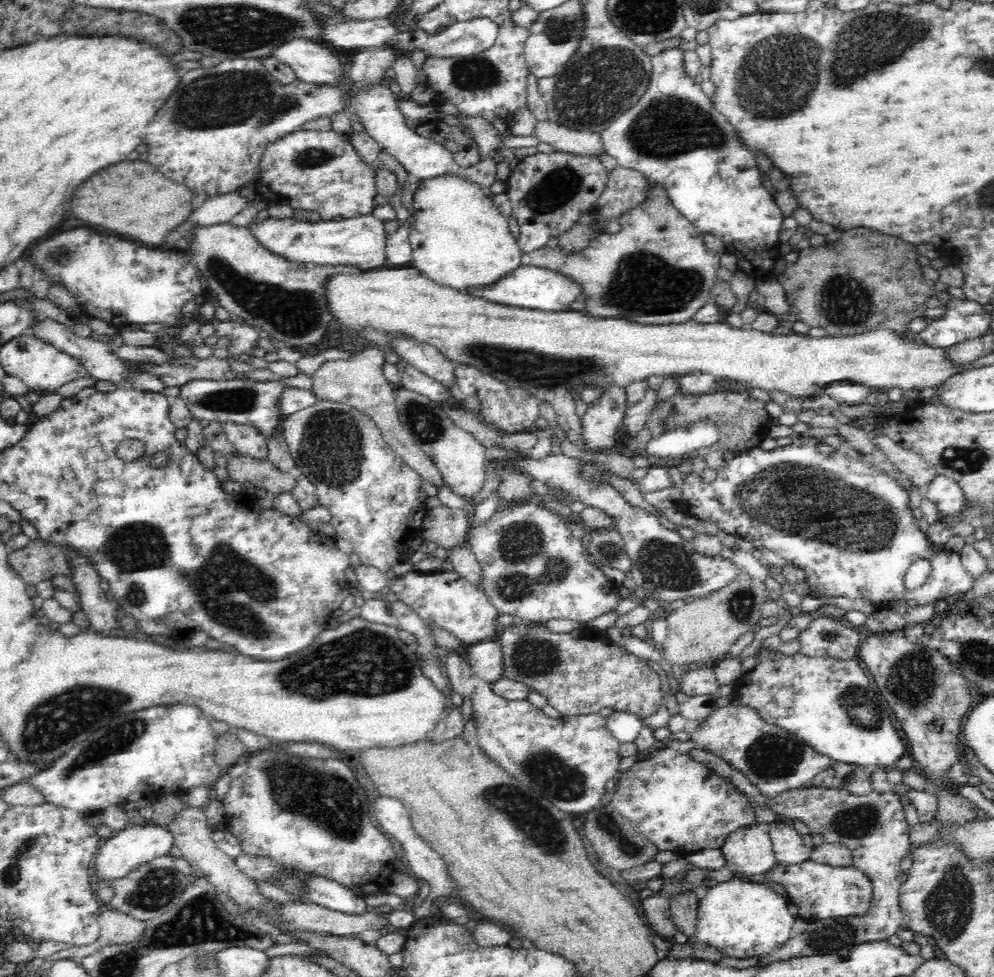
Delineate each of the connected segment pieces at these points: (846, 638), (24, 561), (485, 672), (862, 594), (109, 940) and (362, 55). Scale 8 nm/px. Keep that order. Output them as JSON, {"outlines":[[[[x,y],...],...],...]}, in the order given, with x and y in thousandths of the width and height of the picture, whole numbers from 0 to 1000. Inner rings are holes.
{"outlines":[[[[829,628],[823,631],[803,655],[807,659],[807,669],[825,673],[859,676],[867,663],[863,643],[853,643],[841,633],[831,633]]],[[[40,549],[20,563],[10,563],[10,577],[22,588],[28,600],[36,600],[42,594],[68,588],[68,575],[64,561],[56,559]]],[[[501,655],[495,657],[483,657],[477,661],[471,661],[465,665],[471,684],[483,692],[485,696],[499,700],[505,694],[509,694],[509,686],[507,686],[507,665],[501,659]]],[[[797,446],[795,456],[779,459],[775,463],[767,459],[751,459],[740,463],[736,471],[730,471],[720,481],[722,487],[716,493],[708,493],[704,485],[696,483],[686,491],[682,522],[712,532],[722,538],[722,542],[742,551],[757,549],[759,553],[767,553],[773,565],[803,579],[809,585],[809,596],[815,604],[829,612],[873,612],[881,624],[887,624],[887,618],[905,618],[907,614],[911,618],[922,614],[924,620],[938,620],[958,612],[962,606],[974,608],[980,602],[982,592],[974,590],[964,565],[940,565],[936,561],[936,549],[926,542],[926,534],[915,522],[915,504],[909,502],[901,489],[881,479],[877,467],[861,463],[853,452],[839,448],[841,463],[835,469],[823,463],[823,454],[821,446]],[[924,571],[936,573],[940,583],[932,598],[913,602],[911,588],[915,577]]],[[[113,929],[101,931],[99,942],[101,942],[101,948],[103,948],[103,962],[111,968],[113,966],[131,966],[131,964],[135,964],[143,956],[145,946],[147,946],[147,944],[135,940],[133,936],[113,931]]],[[[392,47],[384,49],[364,49],[354,63],[352,78],[356,84],[386,84],[388,70],[398,63],[398,51]]]]}

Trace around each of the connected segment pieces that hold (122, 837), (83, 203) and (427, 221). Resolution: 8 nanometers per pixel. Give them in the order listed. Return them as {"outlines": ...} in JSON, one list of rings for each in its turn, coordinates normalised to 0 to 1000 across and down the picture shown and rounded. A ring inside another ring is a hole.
{"outlines":[[[[137,839],[137,841],[129,843],[129,847],[113,852],[113,856],[103,864],[103,868],[97,874],[95,890],[97,890],[101,901],[103,899],[115,899],[115,897],[119,899],[119,897],[125,897],[129,890],[135,890],[135,886],[139,886],[139,884],[147,884],[155,878],[169,876],[171,870],[175,868],[175,864],[177,864],[175,854],[167,845]]],[[[121,166],[101,174],[95,182],[80,190],[78,199],[74,199],[72,217],[76,223],[123,240],[129,246],[137,246],[147,252],[163,252],[167,242],[171,242],[189,225],[191,219],[195,219],[195,199],[197,197],[191,194],[191,190],[165,182],[149,166]]],[[[447,182],[447,184],[427,184],[427,190],[419,201],[419,227],[412,231],[412,248],[416,254],[414,274],[427,278],[437,291],[443,295],[455,297],[459,301],[485,301],[501,293],[507,285],[525,274],[527,256],[521,246],[515,242],[511,233],[511,223],[503,219],[501,211],[481,192],[481,188],[473,188],[463,182]]]]}

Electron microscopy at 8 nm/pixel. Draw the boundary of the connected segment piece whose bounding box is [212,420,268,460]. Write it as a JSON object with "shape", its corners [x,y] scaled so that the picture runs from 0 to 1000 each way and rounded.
{"shape":[[[213,430],[219,432],[223,442],[229,446],[233,456],[239,461],[239,467],[270,471],[270,450],[260,444],[258,438],[235,432],[235,430]]]}

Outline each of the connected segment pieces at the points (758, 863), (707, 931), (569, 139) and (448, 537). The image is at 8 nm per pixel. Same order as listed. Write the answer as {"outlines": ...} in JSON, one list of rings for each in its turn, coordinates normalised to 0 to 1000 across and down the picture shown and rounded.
{"outlines":[[[[773,843],[736,854],[726,870],[732,880],[732,888],[736,893],[748,893],[751,897],[763,895],[763,899],[767,899],[783,884]]],[[[742,899],[714,907],[706,913],[700,933],[700,960],[724,972],[732,981],[773,979],[789,964],[797,962],[795,954],[801,938],[795,933],[795,921],[781,915],[773,905],[746,903]]],[[[543,123],[535,133],[535,139],[541,145],[557,149],[559,156],[577,156],[577,158],[608,158],[606,137],[596,137],[588,133],[573,133],[553,123]]],[[[435,520],[425,534],[425,549],[441,561],[459,561],[467,555],[473,542],[473,528],[459,520]]]]}

